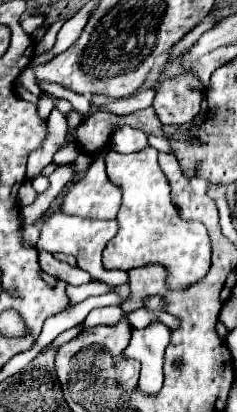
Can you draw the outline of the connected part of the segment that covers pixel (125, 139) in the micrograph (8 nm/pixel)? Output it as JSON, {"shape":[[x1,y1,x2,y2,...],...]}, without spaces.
{"shape":[[123,127,115,133,113,139,113,149,121,151,121,153,135,153,147,147,147,135,139,129,133,127]]}

